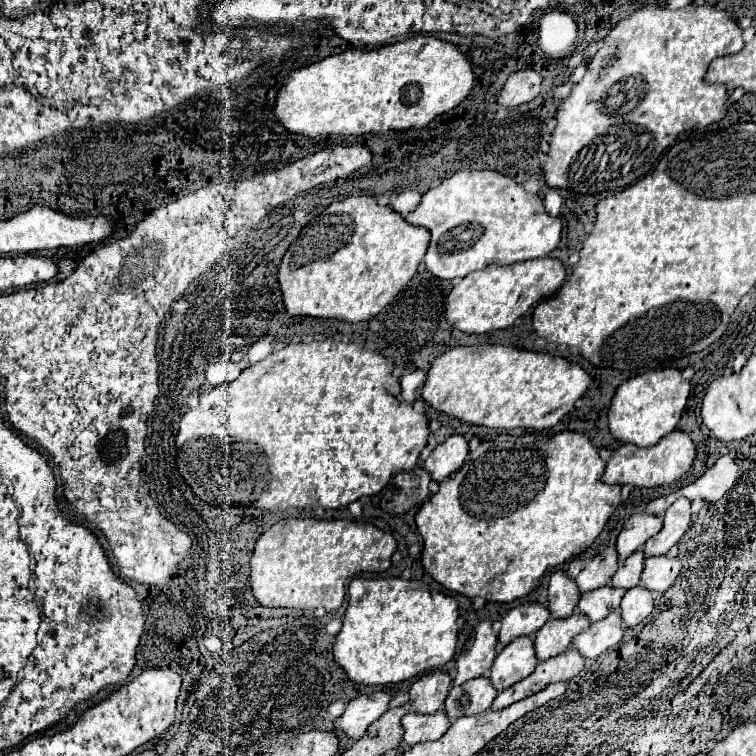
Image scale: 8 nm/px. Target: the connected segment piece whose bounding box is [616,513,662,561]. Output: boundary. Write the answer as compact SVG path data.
M640 513L640 515L628 517L622 527L622 533L618 535L618 541L616 541L618 559L624 561L634 551L642 549L642 545L660 531L660 527L662 527L662 519L656 515Z

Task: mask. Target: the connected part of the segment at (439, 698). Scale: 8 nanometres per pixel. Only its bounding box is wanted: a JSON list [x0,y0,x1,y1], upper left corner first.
[408,671,452,713]

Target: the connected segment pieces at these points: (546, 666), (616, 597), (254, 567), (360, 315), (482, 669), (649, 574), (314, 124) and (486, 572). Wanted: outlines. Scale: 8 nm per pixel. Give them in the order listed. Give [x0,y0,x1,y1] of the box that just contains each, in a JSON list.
[[490,649,586,711],[578,587,624,623],[250,517,396,611],[278,197,430,321],[454,621,498,685],[642,557,682,593],[276,35,476,137],[416,431,622,603]]

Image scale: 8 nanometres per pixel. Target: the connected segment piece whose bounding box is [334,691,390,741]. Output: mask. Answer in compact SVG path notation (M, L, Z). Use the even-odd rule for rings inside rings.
M386 691L360 695L346 705L346 711L334 721L334 725L350 741L358 741L368 729L368 725L388 709L388 703L390 703L390 693Z

